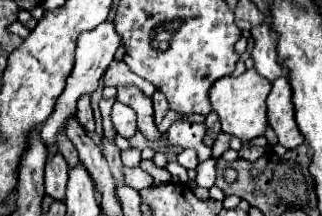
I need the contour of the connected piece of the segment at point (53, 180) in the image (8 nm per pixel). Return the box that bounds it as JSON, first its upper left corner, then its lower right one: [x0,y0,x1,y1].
[46,153,68,199]

